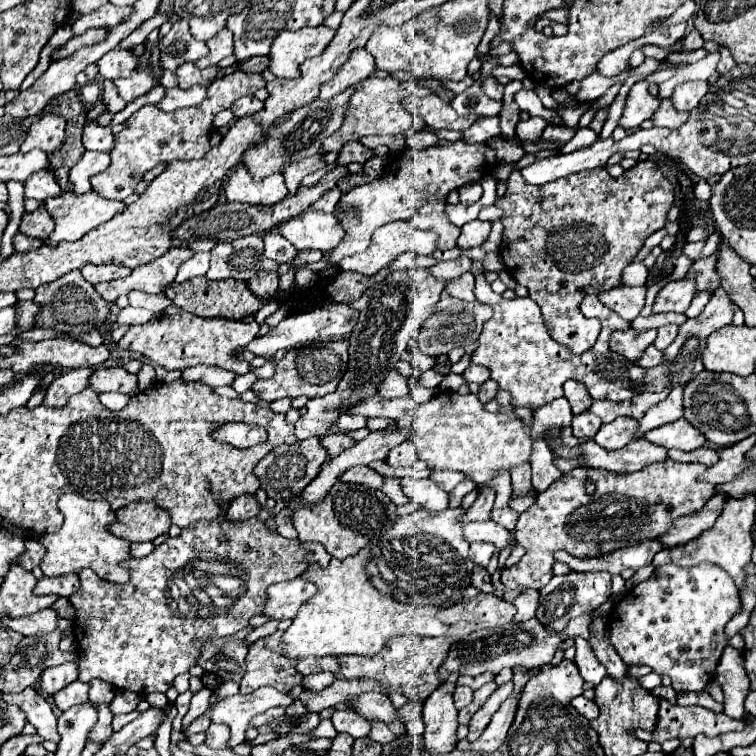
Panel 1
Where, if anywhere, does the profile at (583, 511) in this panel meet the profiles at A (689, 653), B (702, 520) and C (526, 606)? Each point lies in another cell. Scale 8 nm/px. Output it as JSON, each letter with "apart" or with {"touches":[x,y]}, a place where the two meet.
{"A":"apart","B":{"touches":[684,515]},"C":{"touches":[532,588]}}

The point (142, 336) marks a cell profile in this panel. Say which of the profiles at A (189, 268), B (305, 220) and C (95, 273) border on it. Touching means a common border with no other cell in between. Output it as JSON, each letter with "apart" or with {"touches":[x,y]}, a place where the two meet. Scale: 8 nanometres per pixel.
{"A":"apart","B":"apart","C":"apart"}

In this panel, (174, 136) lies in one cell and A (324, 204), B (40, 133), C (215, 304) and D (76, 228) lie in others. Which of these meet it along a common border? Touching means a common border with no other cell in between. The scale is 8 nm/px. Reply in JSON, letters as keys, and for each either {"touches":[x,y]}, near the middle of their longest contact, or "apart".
{"A":"apart","B":"apart","C":"apart","D":{"touches":[104,197]}}

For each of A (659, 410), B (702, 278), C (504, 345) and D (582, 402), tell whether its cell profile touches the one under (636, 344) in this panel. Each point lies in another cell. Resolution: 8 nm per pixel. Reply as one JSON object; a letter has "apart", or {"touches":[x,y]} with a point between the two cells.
{"A":"apart","B":"apart","C":{"touches":[616,351]},"D":"apart"}

